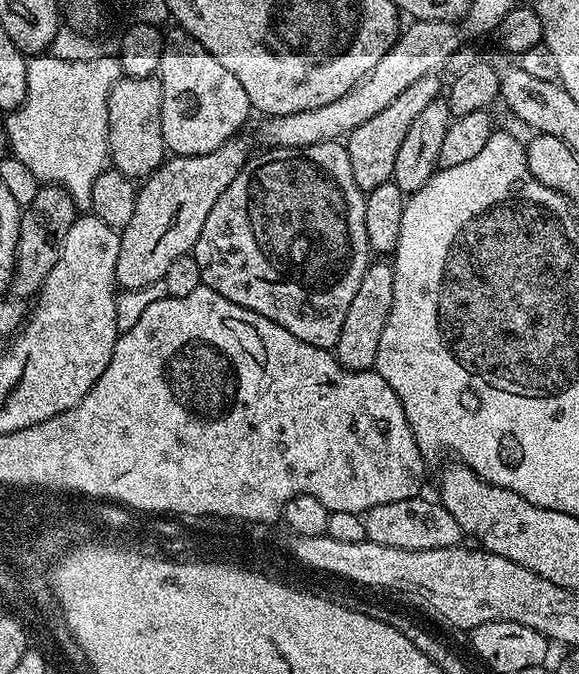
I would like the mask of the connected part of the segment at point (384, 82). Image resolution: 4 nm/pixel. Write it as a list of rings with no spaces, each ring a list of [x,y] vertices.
[[[412,20],[396,38],[396,45],[382,56],[378,66],[370,70],[342,98],[330,102],[330,106],[318,106],[318,110],[298,110],[298,114],[270,116],[260,128],[260,140],[268,148],[301,148],[318,146],[318,142],[340,142],[348,137],[362,122],[370,122],[374,114],[382,114],[402,90],[406,90],[418,78],[439,73],[440,67],[460,48],[459,23],[450,20]]]

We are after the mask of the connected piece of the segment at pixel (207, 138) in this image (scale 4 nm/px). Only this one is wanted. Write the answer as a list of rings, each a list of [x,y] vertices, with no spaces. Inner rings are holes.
[[[179,26],[167,29],[158,75],[162,82],[162,138],[172,156],[201,156],[218,150],[239,133],[236,131],[247,122],[248,112],[253,111],[238,78]]]

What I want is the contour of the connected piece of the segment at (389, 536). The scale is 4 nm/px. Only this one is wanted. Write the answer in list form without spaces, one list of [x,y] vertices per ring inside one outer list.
[[[423,495],[415,496],[402,502],[386,502],[383,506],[374,506],[363,513],[367,539],[378,542],[378,546],[394,546],[394,550],[442,550],[455,548],[461,543],[462,533],[458,522],[454,522],[454,514],[446,510],[439,502],[424,500]]]

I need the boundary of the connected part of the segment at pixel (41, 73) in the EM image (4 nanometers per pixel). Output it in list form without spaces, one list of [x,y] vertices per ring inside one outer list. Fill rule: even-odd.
[[[51,54],[29,57],[27,64],[27,94],[23,104],[5,115],[9,151],[41,183],[57,184],[66,189],[77,209],[91,207],[94,179],[109,165],[109,94],[124,75],[119,57],[70,62]]]

